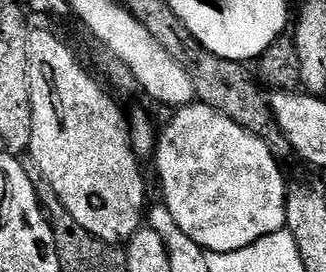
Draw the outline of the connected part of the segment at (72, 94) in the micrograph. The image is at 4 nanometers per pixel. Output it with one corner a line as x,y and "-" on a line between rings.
29,29
28,39
26,40
26,60
28,61
28,86
30,87
32,102
32,135
28,145
30,157
38,164
38,168
42,172
44,179
50,184
50,188
54,188
58,200
62,200
66,212
70,212
70,216
74,216
74,220
78,220
78,224
82,224
82,228
86,228
86,232
90,232
95,238
101,238
103,242
111,242
113,244
127,243
129,238
132,238
141,230
142,223
146,218
144,174
140,171
142,162
132,151
129,119
126,117
126,114
120,111
119,104
88,75
87,68
76,59
75,52
58,35
51,34
48,30

